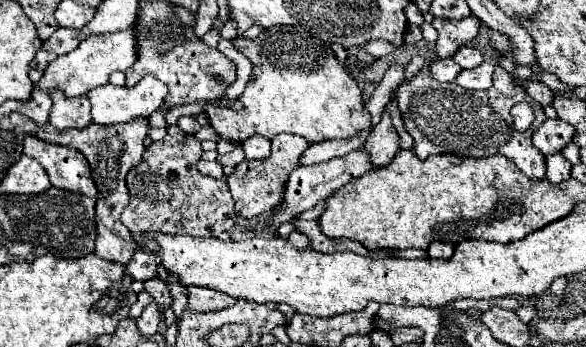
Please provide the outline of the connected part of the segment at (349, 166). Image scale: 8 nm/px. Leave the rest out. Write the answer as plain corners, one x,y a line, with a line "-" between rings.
358,148
358,150
352,150
350,154
342,156
342,158
334,158
330,162
324,162
324,164
314,164
314,166
304,166
304,168
296,168
292,174
290,174
290,180
286,184
286,192
284,192
284,202
278,206
274,218
272,218
272,224
270,224
270,230
278,230
278,226
282,222
288,222
292,218
296,218
300,212
312,208
318,200
324,200
328,198
334,190
338,190
340,186
344,186
346,182
352,182
356,178
360,178
362,174
370,172
372,166
370,166
370,156
366,156
366,150

